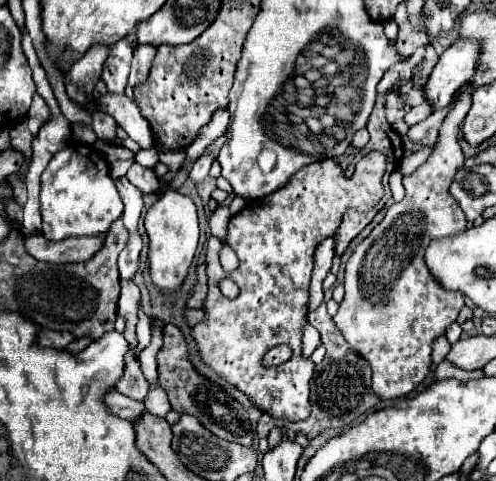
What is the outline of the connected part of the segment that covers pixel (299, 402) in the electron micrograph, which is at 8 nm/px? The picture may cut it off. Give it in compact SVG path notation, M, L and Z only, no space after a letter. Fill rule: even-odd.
M369 152L356 164L353 178L345 178L341 166L335 160L319 160L313 162L289 184L265 198L257 198L249 202L239 214L235 214L229 220L225 240L209 238L207 244L207 274L209 274L209 294L205 300L205 322L197 324L193 328L195 342L199 346L201 358L219 372L229 384L237 386L239 390L247 392L249 398L263 410L271 412L275 418L285 420L305 420L311 412L309 404L309 382L313 378L315 364L309 358L303 358L301 354L301 328L307 322L307 302L309 302L309 282L311 282L311 270L313 270L313 254L321 240L333 236L341 224L341 216L347 208L355 208L361 212L369 211L381 198L383 198L383 176L387 166L387 156L383 152ZM223 246L231 246L239 258L239 268L233 272L225 272L219 264L219 252ZM223 278L231 278L239 286L237 298L225 298L219 290L219 282ZM287 344L293 350L293 356L289 362L265 368L261 364L263 354L277 346Z

